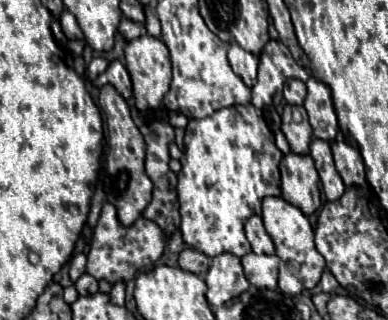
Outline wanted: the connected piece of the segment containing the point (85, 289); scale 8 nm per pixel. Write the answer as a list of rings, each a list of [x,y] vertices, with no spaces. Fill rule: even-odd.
[[[81,274],[79,280],[75,282],[75,288],[81,296],[89,296],[89,294],[95,294],[97,292],[97,280],[91,276],[91,274]]]

